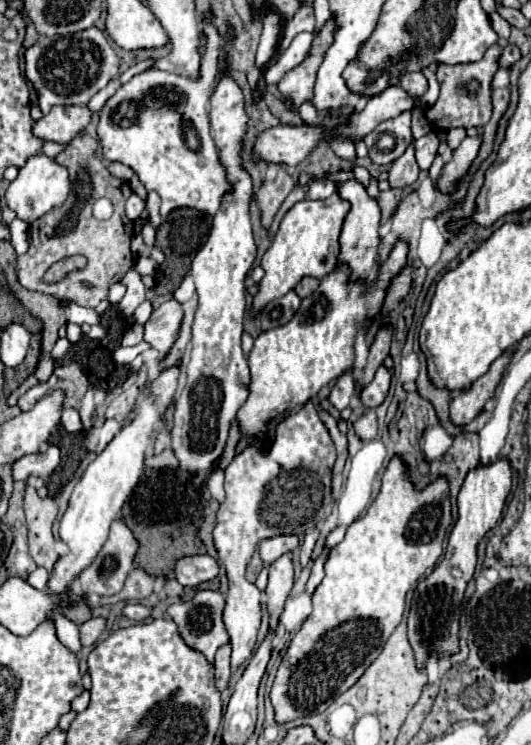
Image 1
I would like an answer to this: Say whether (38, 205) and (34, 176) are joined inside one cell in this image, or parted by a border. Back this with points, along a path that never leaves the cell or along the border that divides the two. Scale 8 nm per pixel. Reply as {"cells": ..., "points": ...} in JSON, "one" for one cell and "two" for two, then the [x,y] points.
{"cells":"one","points":[[40,191]]}

